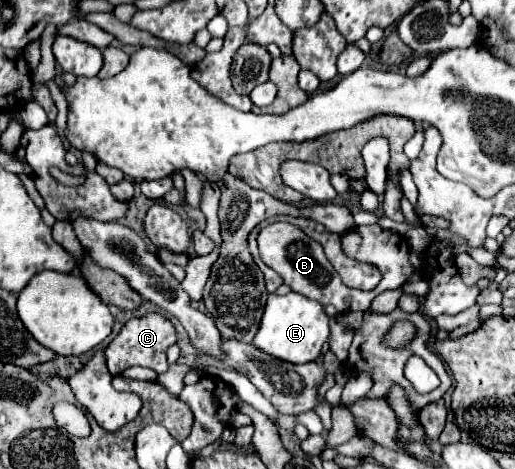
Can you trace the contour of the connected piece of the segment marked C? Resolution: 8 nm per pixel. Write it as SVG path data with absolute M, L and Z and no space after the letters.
M147 313L143 317L133 317L123 325L119 335L107 345L107 349L105 349L107 367L109 367L111 375L119 375L123 369L133 367L133 365L149 367L157 375L161 375L169 369L165 353L175 343L177 343L177 331L175 331L171 319L167 319L163 313Z

